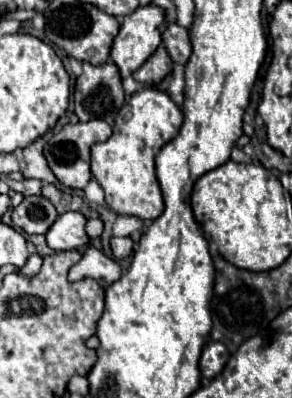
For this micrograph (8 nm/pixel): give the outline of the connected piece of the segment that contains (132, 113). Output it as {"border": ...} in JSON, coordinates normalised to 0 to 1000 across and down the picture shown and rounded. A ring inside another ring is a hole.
{"border":[[[534,221],[459,231],[397,286],[390,332],[370,352],[315,367],[315,442],[363,482],[363,513],[397,538],[445,538],[486,553],[527,553],[562,533],[548,462],[527,432],[527,397],[548,372],[610,337],[623,276],[589,246]]]}

